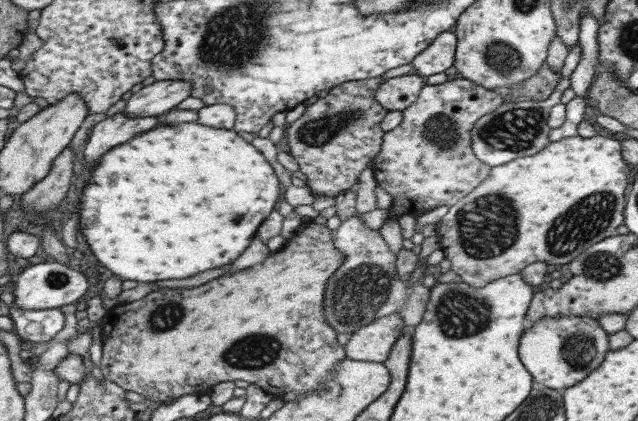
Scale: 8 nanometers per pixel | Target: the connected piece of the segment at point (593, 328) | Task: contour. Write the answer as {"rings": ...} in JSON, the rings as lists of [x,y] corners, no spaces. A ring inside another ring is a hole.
{"rings":[[[589,317],[541,318],[528,325],[521,334],[519,358],[531,373],[536,386],[562,392],[587,378],[609,350],[609,334],[603,330],[599,320]]]}

